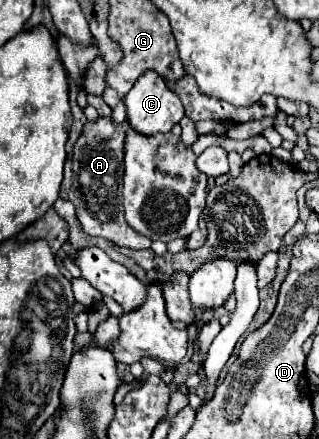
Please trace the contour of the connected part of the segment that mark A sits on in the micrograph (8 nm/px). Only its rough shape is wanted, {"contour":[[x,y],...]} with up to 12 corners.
{"contour":[[87,123],[61,197],[83,231],[119,247],[151,239],[123,217],[125,123]]}

